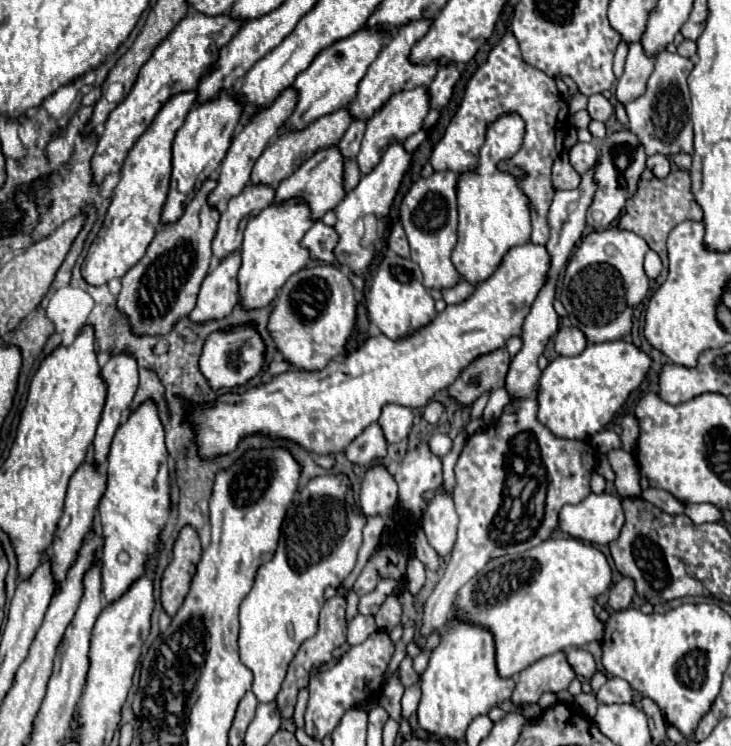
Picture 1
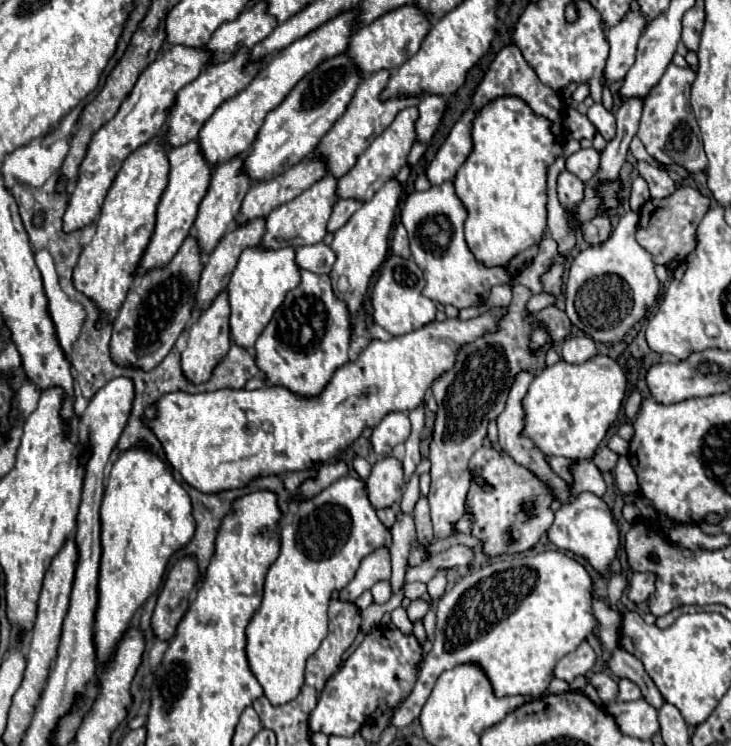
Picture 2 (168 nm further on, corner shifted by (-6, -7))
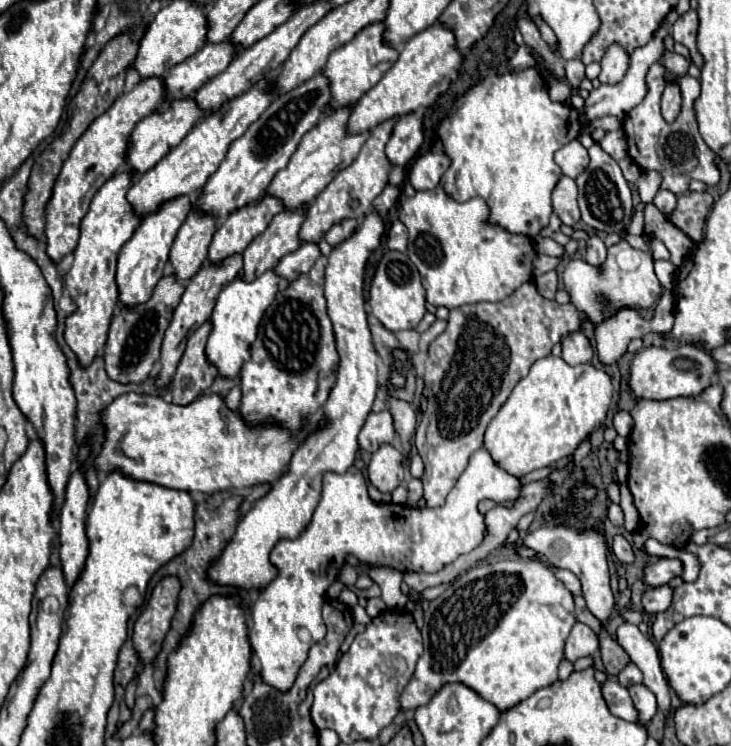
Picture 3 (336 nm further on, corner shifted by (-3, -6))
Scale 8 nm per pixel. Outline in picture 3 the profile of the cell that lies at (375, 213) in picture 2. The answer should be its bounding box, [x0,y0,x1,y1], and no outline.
[212,208,382,590]

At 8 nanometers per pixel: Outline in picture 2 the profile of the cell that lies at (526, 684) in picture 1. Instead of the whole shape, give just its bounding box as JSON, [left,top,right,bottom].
[555,641,597,683]

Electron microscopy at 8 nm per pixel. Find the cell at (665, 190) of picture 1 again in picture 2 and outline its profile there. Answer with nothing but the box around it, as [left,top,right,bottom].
[637,185,711,277]

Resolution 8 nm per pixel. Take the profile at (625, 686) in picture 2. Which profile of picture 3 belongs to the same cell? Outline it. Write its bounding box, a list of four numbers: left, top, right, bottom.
[618,664,642,686]

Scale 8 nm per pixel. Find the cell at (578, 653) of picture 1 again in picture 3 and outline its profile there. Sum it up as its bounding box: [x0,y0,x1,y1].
[602,680,636,722]

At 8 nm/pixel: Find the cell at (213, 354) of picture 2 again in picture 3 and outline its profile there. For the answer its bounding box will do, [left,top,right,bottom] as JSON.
[172,320,218,404]

